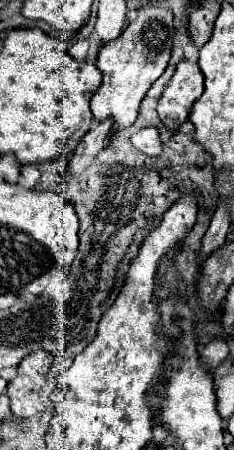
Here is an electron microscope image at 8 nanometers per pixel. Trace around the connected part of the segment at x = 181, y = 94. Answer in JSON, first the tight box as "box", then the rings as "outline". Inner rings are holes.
{"box":[158,61,204,129],"outline":[[[180,61],[158,99],[158,115],[164,127],[178,129],[188,119],[190,105],[194,105],[194,101],[202,95],[202,89],[204,77],[198,63]]]}

